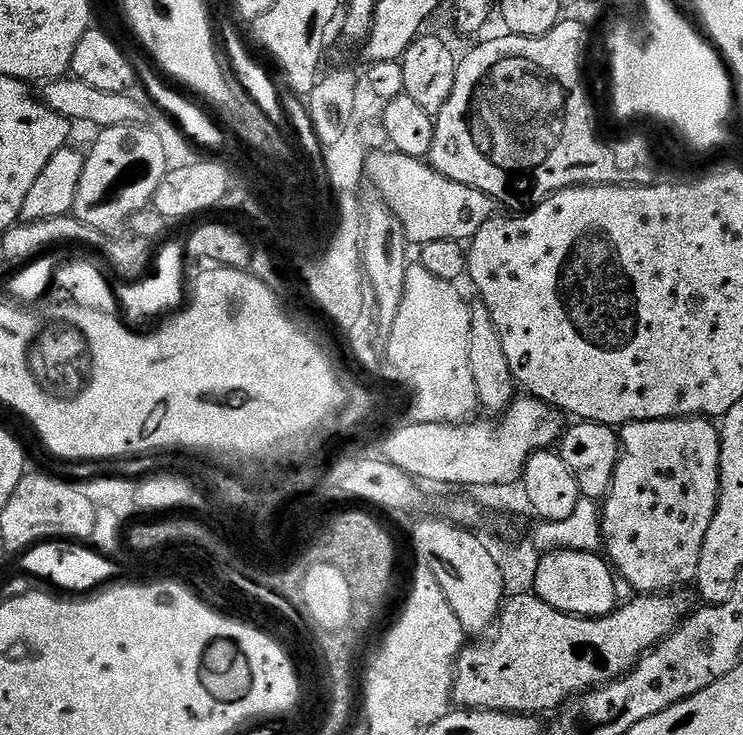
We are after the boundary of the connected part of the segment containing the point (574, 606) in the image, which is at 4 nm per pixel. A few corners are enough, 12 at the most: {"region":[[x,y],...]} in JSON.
{"region":[[541,555],[534,595],[569,616],[608,616],[617,577],[603,555]]}

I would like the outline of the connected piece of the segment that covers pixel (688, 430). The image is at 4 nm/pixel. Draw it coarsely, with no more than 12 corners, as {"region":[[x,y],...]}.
{"region":[[711,419],[636,420],[602,548],[636,594],[696,578],[720,493]]}

